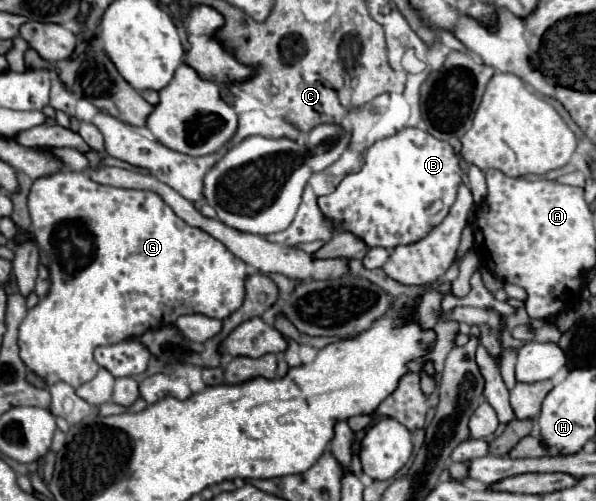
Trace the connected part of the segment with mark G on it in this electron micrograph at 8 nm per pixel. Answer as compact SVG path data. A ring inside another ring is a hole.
M56 172L34 180L28 208L32 218L30 230L42 250L40 262L50 272L50 290L22 320L18 346L24 364L42 376L48 386L62 380L78 388L92 380L100 370L94 360L94 350L100 344L138 338L146 330L174 324L184 314L204 314L224 320L244 302L246 264L208 232L188 226L150 190L102 186L80 172Z

